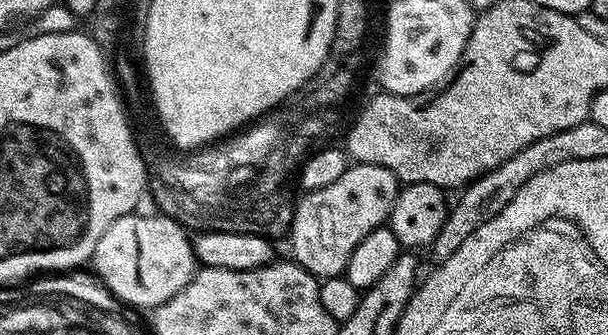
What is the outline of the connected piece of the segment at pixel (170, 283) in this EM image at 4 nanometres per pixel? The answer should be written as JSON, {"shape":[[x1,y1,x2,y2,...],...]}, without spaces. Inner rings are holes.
{"shape":[[130,214,119,218,99,238,91,257,96,279,126,305,152,310,175,298,191,282,199,265,193,255,190,233,170,216,143,218],[129,303,129,304,128,304]]}

